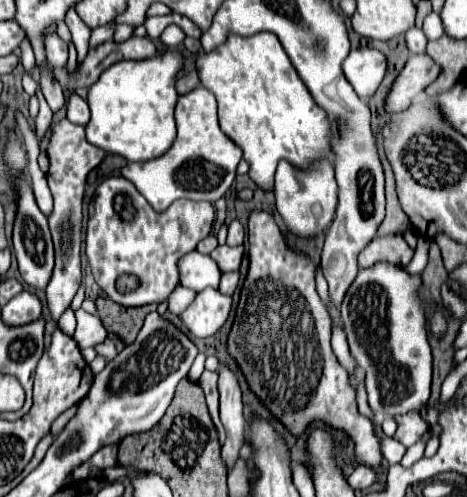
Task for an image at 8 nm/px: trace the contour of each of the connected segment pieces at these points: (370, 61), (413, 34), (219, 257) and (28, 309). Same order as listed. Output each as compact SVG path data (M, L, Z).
M360 48L348 54L342 68L344 68L344 76L348 78L356 94L362 100L368 100L380 88L388 70L388 62L380 50Z
M412 28L406 32L406 42L408 42L408 50L412 54L422 54L426 52L426 36L420 28Z
M218 246L212 254L210 254L216 262L218 262L218 268L222 272L232 272L232 270L240 270L240 264L242 264L242 258L244 258L244 246Z
M20 292L12 302L2 308L2 320L10 326L20 326L38 320L42 314L42 302L32 292Z

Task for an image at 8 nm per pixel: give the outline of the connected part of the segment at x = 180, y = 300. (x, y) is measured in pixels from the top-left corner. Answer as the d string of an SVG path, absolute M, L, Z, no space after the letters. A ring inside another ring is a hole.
M178 286L178 288L170 294L170 306L168 306L168 310L174 312L174 314L180 314L186 304L194 302L194 298L196 298L196 292L190 292L190 290L186 290L184 286Z

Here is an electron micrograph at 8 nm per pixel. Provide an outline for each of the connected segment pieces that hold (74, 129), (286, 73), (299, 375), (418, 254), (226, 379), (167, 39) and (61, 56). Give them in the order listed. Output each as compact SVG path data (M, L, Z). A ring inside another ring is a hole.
M62 120L52 134L50 146L48 146L48 158L50 158L50 170L48 170L48 186L54 196L54 210L48 216L52 240L54 240L54 256L56 266L54 274L46 286L46 298L50 306L50 314L54 320L60 318L60 314L70 306L80 282L82 282L82 260L80 260L80 248L82 248L82 200L86 190L86 178L90 170L94 170L102 158L106 156L104 150L98 146L86 142L84 126L76 126L68 120Z
M262 32L250 38L232 36L216 50L202 54L196 64L202 86L214 92L218 100L220 128L236 146L242 148L244 160L250 164L248 176L264 192L274 190L274 172L280 160L288 160L294 168L304 172L314 168L316 162L334 160L330 158L330 114L326 114L326 110L322 110L322 106L318 106L314 98L310 98L310 92L306 90L306 86L302 86L298 72L294 70L294 66L290 66L290 58L286 58L286 52L282 50L282 44L274 34Z
M252 212L248 220L248 254L250 254L250 272L244 280L240 292L240 304L236 310L236 320L228 336L228 352L236 358L240 370L244 372L252 392L270 408L270 412L282 420L292 434L300 434L312 420L324 420L332 428L342 428L356 444L356 456L360 464L378 468L382 454L378 438L374 436L372 422L358 412L356 396L348 384L348 372L338 362L332 346L332 320L322 304L316 282L314 282L314 264L304 254L294 254L288 250L280 228L274 218L266 212Z
M418 240L418 246L416 246L416 252L414 252L414 258L410 262L410 266L406 266L406 270L410 274L420 274L426 264L428 264L428 250L430 250L430 244L426 244L426 240Z
M220 364L218 368L220 380L218 380L218 390L220 390L220 420L226 428L226 442L222 446L222 458L228 466L236 462L242 442L246 438L246 420L242 414L242 392L236 374L230 370L228 364Z
M168 26L168 28L162 32L162 36L160 36L160 40L162 40L166 46L178 46L178 44L182 44L184 38L186 38L186 34L182 32L180 26Z
M54 32L46 34L46 58L56 68L64 68L68 62L68 44Z

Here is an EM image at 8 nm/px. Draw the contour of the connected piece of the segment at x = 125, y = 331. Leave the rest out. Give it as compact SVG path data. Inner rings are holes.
M96 298L96 306L98 306L98 314L100 314L106 330L110 334L116 334L124 344L134 342L134 338L138 336L142 324L144 324L146 314L156 310L156 304L126 310L124 306L118 306L108 298Z

